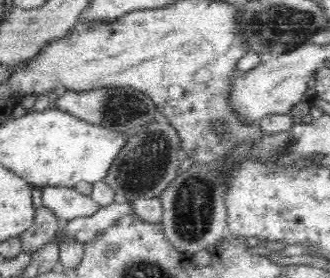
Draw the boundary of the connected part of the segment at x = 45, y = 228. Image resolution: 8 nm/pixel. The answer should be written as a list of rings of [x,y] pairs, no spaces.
[[[39,206],[35,209],[33,224],[20,235],[22,250],[32,252],[42,248],[51,241],[62,229],[63,222],[47,207]]]

